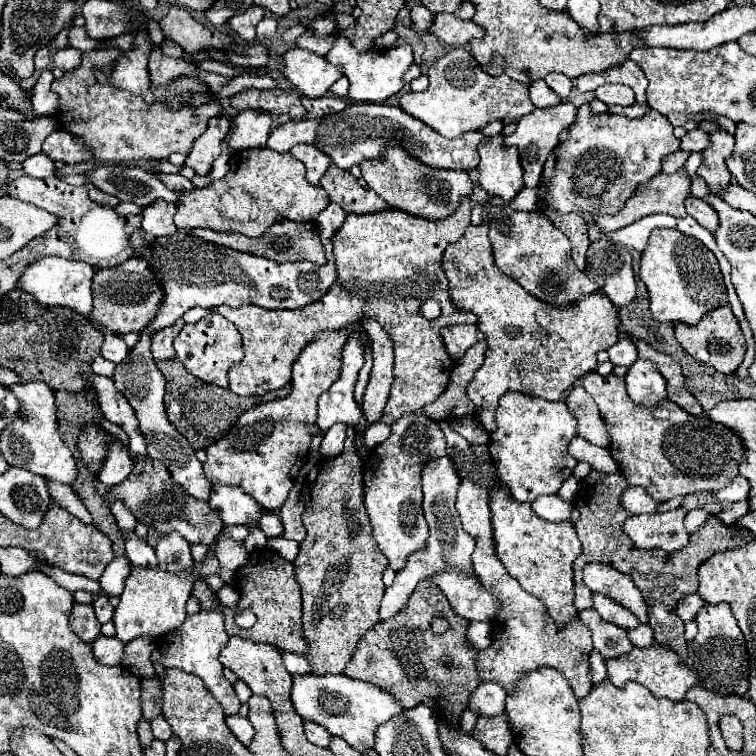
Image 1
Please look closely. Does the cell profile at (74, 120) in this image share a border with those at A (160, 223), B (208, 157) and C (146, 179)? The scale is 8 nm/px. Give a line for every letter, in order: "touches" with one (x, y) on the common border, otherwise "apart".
A: apart
B: touches (202, 132)
C: touches (115, 163)

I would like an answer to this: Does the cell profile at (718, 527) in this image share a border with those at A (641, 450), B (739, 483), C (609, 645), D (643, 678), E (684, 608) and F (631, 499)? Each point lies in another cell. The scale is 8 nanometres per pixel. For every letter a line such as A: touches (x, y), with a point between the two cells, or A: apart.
A: touches (624, 477)
B: touches (738, 501)
C: touches (602, 617)
D: touches (672, 651)
E: touches (678, 602)
F: touches (622, 504)

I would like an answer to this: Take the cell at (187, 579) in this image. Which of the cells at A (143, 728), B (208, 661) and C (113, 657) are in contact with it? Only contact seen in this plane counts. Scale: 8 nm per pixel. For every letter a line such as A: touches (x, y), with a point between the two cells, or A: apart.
A: apart
B: touches (172, 631)
C: touches (119, 639)

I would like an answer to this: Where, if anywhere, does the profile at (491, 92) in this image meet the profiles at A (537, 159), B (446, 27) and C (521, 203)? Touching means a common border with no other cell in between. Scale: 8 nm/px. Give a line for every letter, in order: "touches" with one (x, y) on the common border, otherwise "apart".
A: touches (526, 114)
B: touches (458, 46)
C: apart

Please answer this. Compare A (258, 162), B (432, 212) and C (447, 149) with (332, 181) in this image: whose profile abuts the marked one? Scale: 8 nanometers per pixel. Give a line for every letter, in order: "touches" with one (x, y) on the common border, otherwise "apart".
A: touches (326, 192)
B: touches (379, 196)
C: touches (339, 167)

